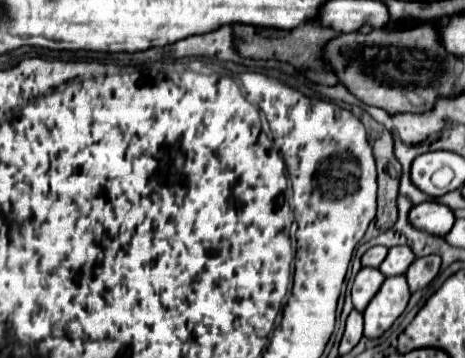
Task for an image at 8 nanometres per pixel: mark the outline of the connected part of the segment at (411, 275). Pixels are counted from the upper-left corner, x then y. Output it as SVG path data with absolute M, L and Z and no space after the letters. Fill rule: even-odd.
M425 256L425 258L417 258L411 268L405 272L405 278L407 278L407 284L409 284L409 290L411 294L425 288L439 272L441 268L441 258L439 256Z

